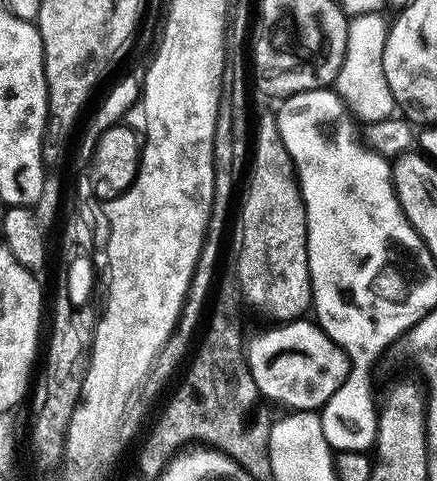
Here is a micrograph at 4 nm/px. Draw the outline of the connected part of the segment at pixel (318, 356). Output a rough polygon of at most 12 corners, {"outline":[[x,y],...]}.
{"outline":[[312,320],[247,341],[258,394],[320,410],[349,356]]}

